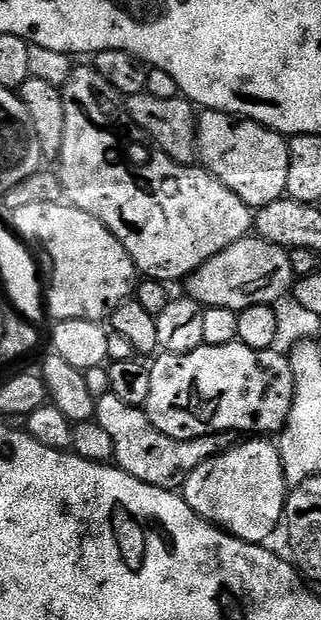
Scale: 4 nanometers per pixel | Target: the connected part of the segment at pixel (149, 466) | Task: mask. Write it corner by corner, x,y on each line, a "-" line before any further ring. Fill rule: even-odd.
111,393
97,400
95,421
99,424
99,428
103,428
111,436
111,444
115,444
113,462
117,469
135,476
135,480
143,484
151,484
155,488
174,492
184,487
191,472
195,472
195,468
207,464
207,460
215,456
228,454
235,440
233,434
212,434
206,438
180,442
159,432
159,428
151,424
142,407
123,404
119,396

